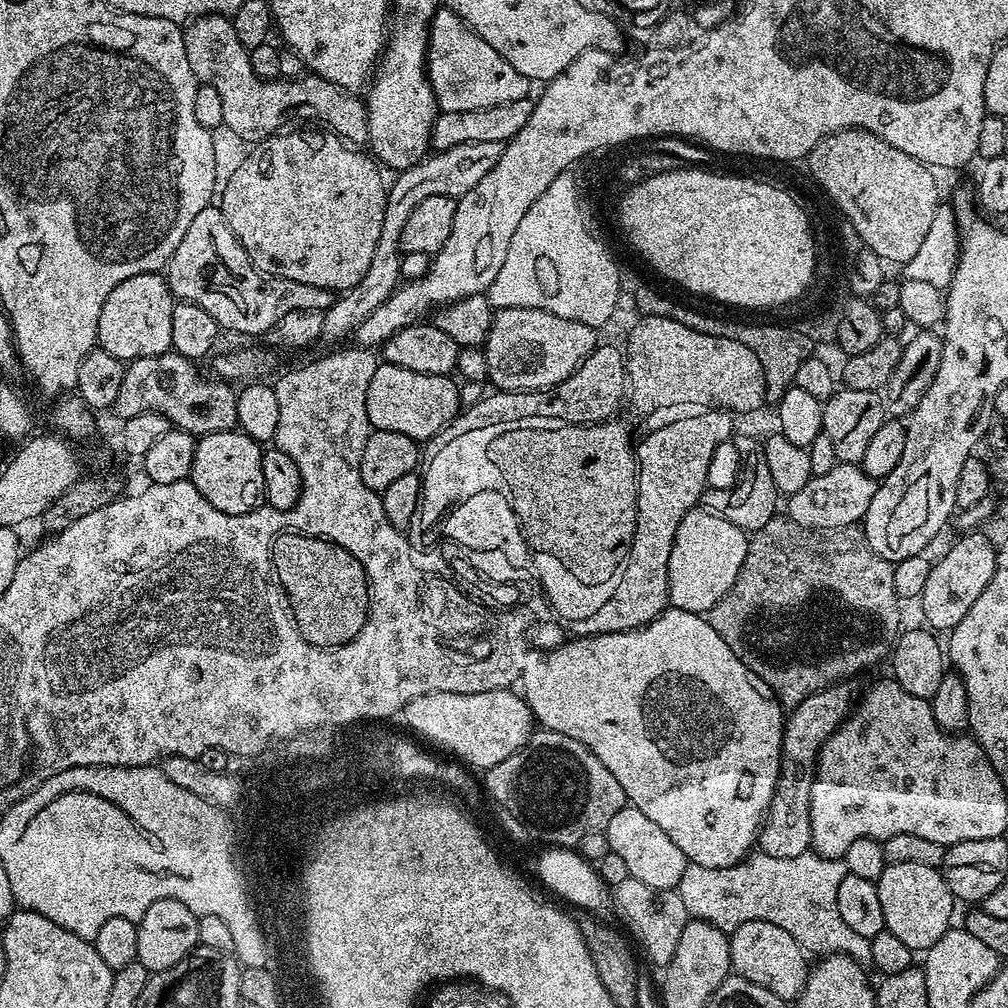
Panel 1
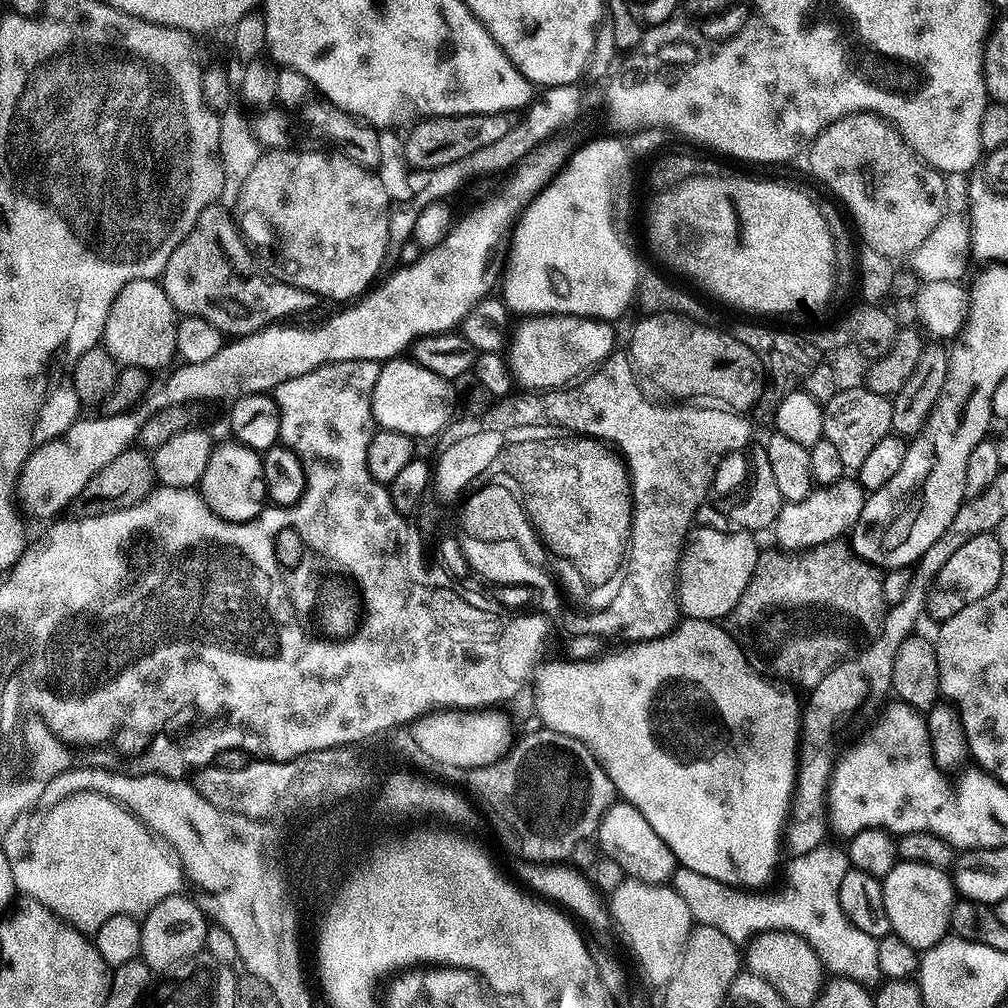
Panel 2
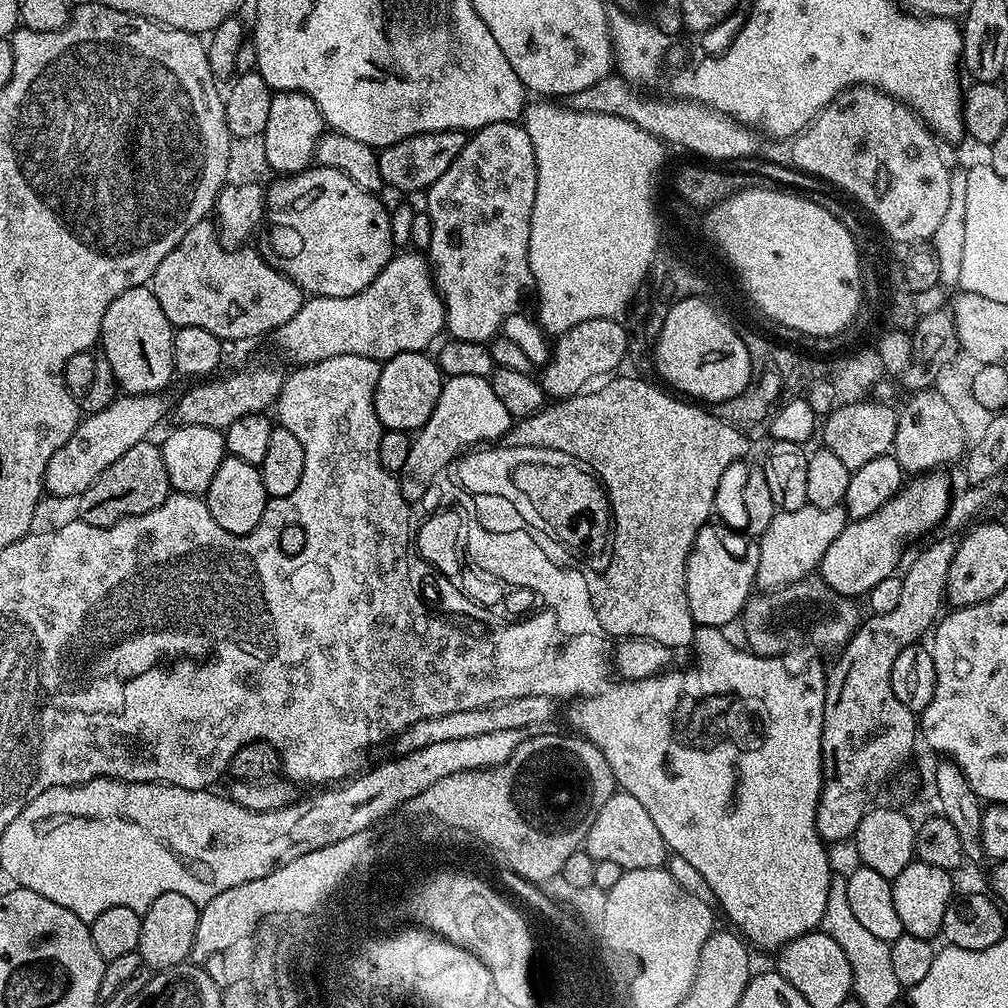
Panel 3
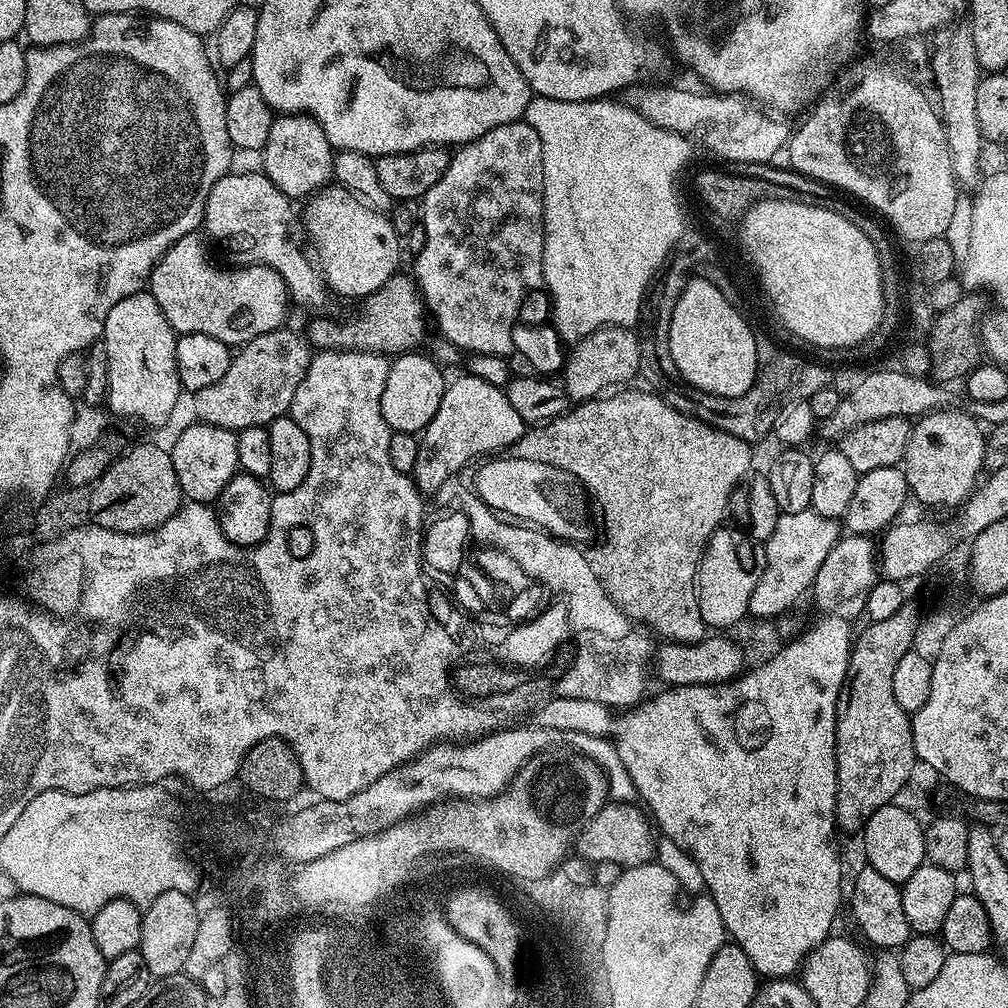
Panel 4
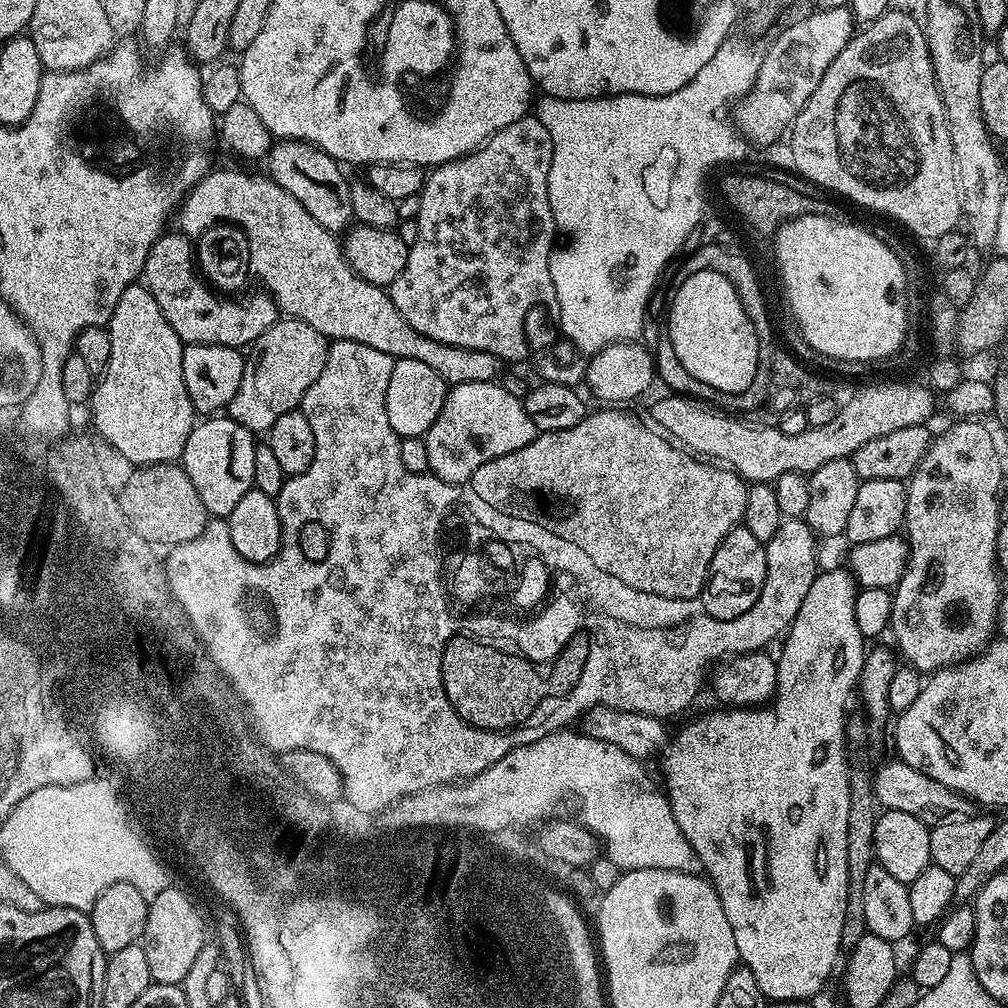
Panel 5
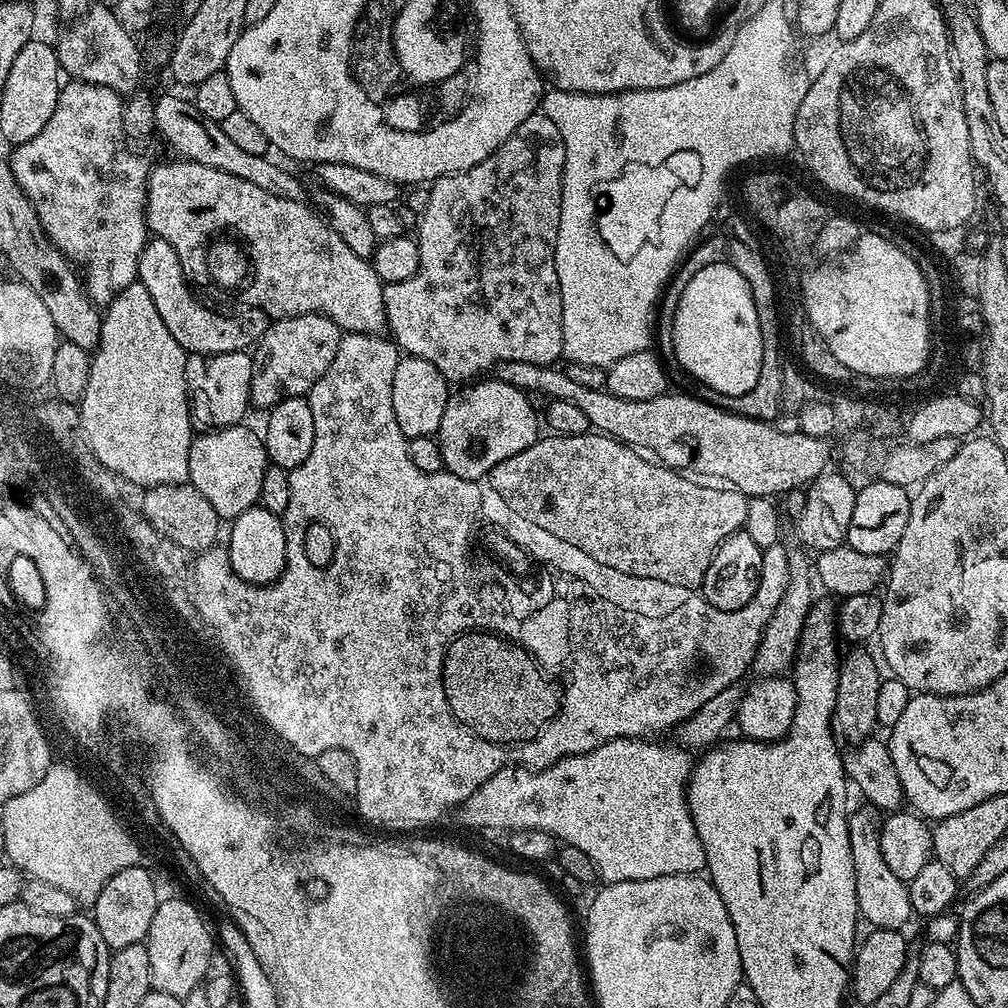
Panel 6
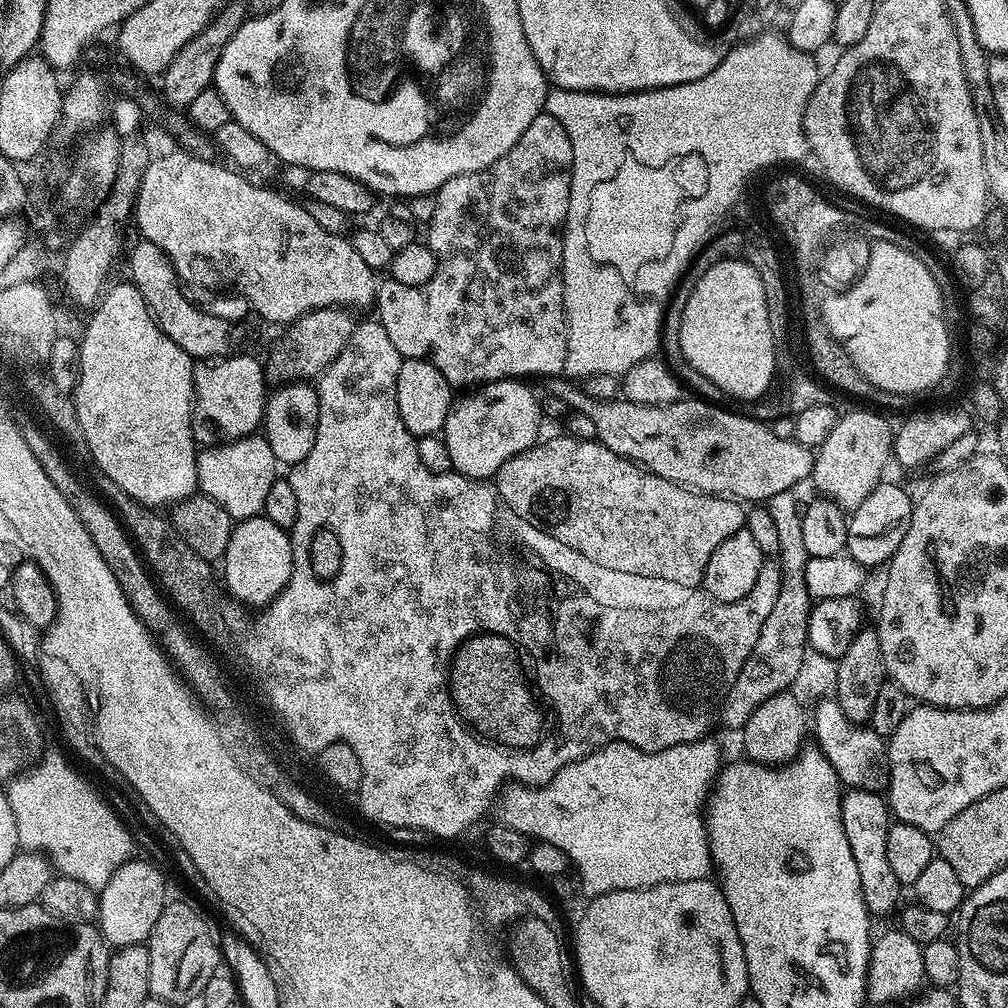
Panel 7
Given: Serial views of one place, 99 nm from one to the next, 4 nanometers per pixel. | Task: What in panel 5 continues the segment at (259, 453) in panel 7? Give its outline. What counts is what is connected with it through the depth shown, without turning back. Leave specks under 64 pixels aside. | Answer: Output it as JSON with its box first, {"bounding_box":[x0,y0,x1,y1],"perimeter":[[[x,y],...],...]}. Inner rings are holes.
{"bounding_box":[179,414,258,518],"perimeter":[[[212,414],[201,422],[193,423],[190,434],[186,438],[184,453],[179,463],[186,470],[190,482],[194,482],[194,490],[198,490],[198,498],[202,498],[202,506],[206,506],[209,517],[226,518],[234,506],[238,506],[242,494],[246,494],[254,487],[254,450],[258,440],[246,426],[234,422],[226,414]]]}

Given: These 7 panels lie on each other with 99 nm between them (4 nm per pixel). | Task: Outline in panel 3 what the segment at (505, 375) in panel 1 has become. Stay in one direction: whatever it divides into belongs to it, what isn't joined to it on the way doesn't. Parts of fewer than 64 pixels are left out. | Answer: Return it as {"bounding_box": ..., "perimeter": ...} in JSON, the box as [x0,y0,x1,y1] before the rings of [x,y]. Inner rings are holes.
{"bounding_box":[538,318,628,398],"perimeter":[[[616,318],[587,320],[559,333],[555,337],[551,356],[538,376],[539,384],[545,393],[552,398],[567,398],[585,391],[591,385],[588,384],[591,380],[599,381],[615,373],[615,368],[623,362],[624,355],[628,352],[628,332],[619,324],[620,322]]]}

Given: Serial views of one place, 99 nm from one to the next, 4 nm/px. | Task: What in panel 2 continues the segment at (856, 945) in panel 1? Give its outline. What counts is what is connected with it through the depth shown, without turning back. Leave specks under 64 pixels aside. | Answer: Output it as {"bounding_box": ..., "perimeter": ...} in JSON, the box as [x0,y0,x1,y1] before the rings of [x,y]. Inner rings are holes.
{"bounding_box":[670,842,882,990],"perimeter":[[[825,842],[819,844],[814,850],[799,853],[795,859],[796,865],[792,868],[792,887],[781,896],[760,896],[764,894],[732,888],[729,884],[718,882],[718,878],[710,878],[706,874],[697,874],[695,870],[682,867],[677,867],[670,884],[682,900],[690,906],[693,921],[697,925],[705,924],[714,926],[714,930],[722,930],[722,934],[726,934],[726,938],[730,938],[730,942],[734,942],[737,946],[747,945],[759,932],[796,932],[808,944],[814,946],[825,969],[833,977],[853,980],[863,984],[869,990],[875,989],[882,980],[878,939],[866,934],[866,930],[858,930],[858,926],[850,922],[838,894],[838,888],[842,886],[842,878],[846,878],[850,867],[847,851],[843,847],[835,848],[832,842]]]}

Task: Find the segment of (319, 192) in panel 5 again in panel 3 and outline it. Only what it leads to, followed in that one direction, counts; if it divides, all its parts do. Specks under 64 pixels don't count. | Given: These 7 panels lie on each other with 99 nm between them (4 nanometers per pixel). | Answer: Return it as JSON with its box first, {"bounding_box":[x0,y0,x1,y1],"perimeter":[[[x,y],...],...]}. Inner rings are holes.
{"bounding_box":[261,92,326,175],"perimeter":[[[304,92],[273,93],[269,121],[266,122],[266,130],[261,136],[269,169],[279,175],[292,175],[307,169],[313,163],[316,142],[325,128],[326,125],[317,104]]]}

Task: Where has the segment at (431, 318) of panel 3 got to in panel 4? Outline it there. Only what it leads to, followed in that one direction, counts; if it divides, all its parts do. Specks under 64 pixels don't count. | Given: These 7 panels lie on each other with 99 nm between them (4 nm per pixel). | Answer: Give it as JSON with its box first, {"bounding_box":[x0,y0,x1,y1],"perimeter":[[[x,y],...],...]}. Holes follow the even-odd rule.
{"bounding_box":[306,274,426,354],"perimeter":[[[403,274],[391,276],[380,289],[363,301],[364,313],[349,324],[338,324],[334,320],[316,320],[306,329],[306,335],[316,350],[355,350],[357,352],[379,352],[381,354],[403,354],[417,349],[424,336],[426,309],[423,300]]]}

